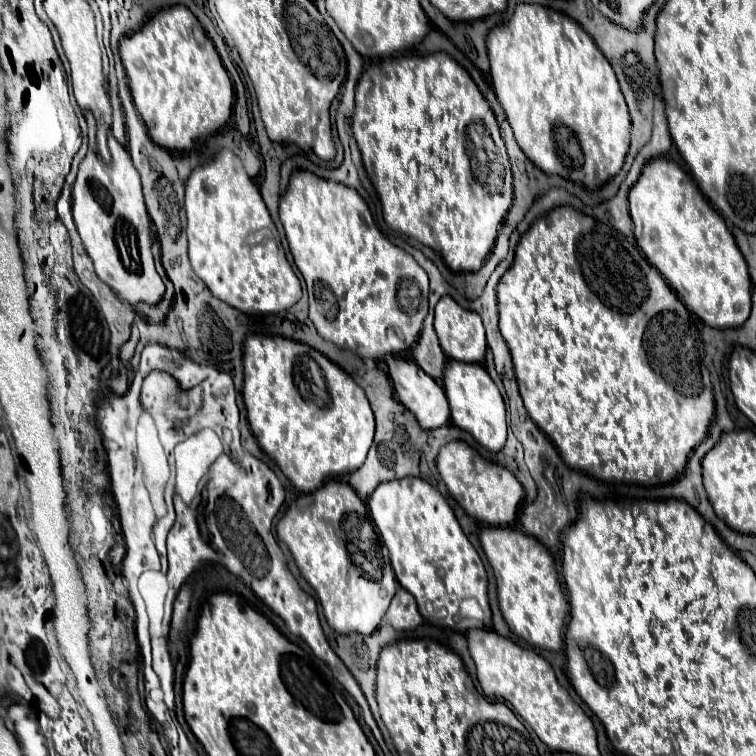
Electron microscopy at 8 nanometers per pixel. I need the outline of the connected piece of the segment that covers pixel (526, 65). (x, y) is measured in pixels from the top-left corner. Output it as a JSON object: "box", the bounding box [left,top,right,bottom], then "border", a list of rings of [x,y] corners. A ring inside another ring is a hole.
{"box":[486,4,630,192],"border":[[[518,4],[512,18],[504,24],[504,26],[496,26],[490,30],[488,38],[486,38],[486,46],[488,46],[488,56],[490,56],[490,76],[492,76],[492,86],[494,92],[498,96],[498,102],[502,106],[502,110],[506,112],[506,120],[510,122],[512,130],[514,130],[514,138],[518,142],[518,146],[524,150],[524,154],[546,174],[558,174],[566,180],[572,182],[580,182],[588,192],[598,190],[600,186],[604,186],[610,178],[614,178],[622,164],[624,158],[628,154],[628,146],[630,146],[630,116],[628,116],[628,108],[624,102],[624,96],[620,92],[616,74],[612,72],[612,66],[608,64],[608,60],[604,58],[604,54],[596,48],[594,40],[582,30],[580,24],[576,24],[570,16],[556,12],[556,10],[548,10],[540,4]]]}

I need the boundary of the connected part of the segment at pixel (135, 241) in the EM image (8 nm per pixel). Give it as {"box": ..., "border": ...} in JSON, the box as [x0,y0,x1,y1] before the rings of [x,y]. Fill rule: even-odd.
{"box":[72,112,164,304],"border":[[[84,112],[84,118],[88,122],[88,154],[80,164],[72,188],[74,224],[86,254],[94,262],[94,272],[102,282],[130,304],[158,304],[164,296],[164,282],[152,260],[150,216],[144,206],[140,176],[124,146],[114,150],[112,164],[104,164],[96,148],[96,124],[92,112]]]}

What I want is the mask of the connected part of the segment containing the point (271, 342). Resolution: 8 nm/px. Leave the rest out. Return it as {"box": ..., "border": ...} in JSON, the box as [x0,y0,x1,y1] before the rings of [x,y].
{"box":[244,334,374,492],"border":[[[250,334],[244,342],[244,404],[252,434],[260,448],[280,466],[284,476],[300,490],[314,492],[328,476],[354,472],[368,454],[374,438],[374,416],[364,390],[350,374],[336,368],[328,386],[326,406],[306,402],[292,380],[296,358],[308,346],[282,336]]]}

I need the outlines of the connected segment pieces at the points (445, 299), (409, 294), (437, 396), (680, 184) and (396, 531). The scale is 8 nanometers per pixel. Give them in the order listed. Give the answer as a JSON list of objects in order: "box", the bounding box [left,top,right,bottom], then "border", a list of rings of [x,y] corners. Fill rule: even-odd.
[{"box":[434,296,486,364],"border":[[[442,296],[436,304],[434,330],[448,358],[476,364],[484,362],[486,336],[482,320],[476,312],[468,312],[450,296]]]},{"box":[280,170,428,360],"border":[[[298,170],[290,176],[288,190],[280,200],[280,222],[294,256],[294,264],[308,288],[308,316],[324,340],[340,348],[348,348],[360,358],[372,360],[412,348],[418,340],[422,320],[428,314],[428,276],[410,254],[380,234],[366,202],[354,188],[318,178],[306,170]]]},{"box":[386,356,450,430],"border":[[[388,356],[386,358],[388,364],[388,374],[392,378],[394,384],[394,392],[398,396],[398,400],[416,416],[420,428],[424,430],[432,430],[432,428],[440,428],[444,424],[448,424],[450,420],[450,408],[448,408],[448,400],[444,396],[442,386],[432,380],[422,368],[418,368],[412,360],[404,360],[404,358],[394,358]]]},{"box":[628,158,752,330],"border":[[[664,158],[652,160],[644,166],[638,182],[628,192],[628,202],[640,250],[646,254],[648,262],[668,280],[668,286],[676,292],[680,302],[712,328],[722,330],[742,326],[750,316],[752,284],[748,266],[734,242],[734,236],[726,228],[724,218],[700,196],[692,176],[674,162],[668,162]]]},{"box":[368,478,492,632],"border":[[[420,478],[382,482],[372,492],[368,508],[388,548],[390,562],[400,586],[416,598],[418,610],[428,622],[446,626],[454,632],[466,632],[470,628],[490,628],[492,614],[486,594],[488,580],[484,564],[462,532],[452,508],[434,486]],[[470,596],[480,602],[484,620],[464,618],[456,622],[454,616],[458,614],[458,602]]]}]

